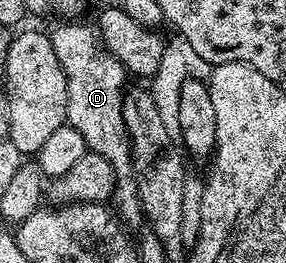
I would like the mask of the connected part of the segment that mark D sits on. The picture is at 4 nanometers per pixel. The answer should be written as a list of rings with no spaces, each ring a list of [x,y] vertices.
[[[63,21],[60,27],[50,28],[53,53],[61,61],[67,78],[66,126],[77,129],[85,137],[88,151],[105,157],[115,170],[115,193],[113,207],[124,224],[144,222],[143,206],[139,203],[139,190],[131,165],[131,139],[123,116],[123,96],[128,86],[128,71],[121,61],[104,49],[99,41],[98,30],[83,21]]]

